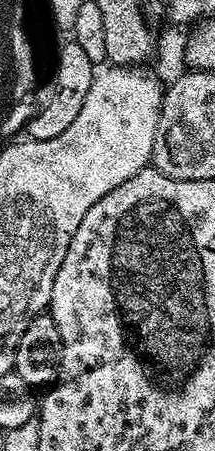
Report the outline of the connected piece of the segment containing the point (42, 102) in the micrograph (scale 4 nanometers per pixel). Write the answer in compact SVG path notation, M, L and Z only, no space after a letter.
M67 39L55 57L55 70L52 71L51 78L38 86L40 89L36 91L35 97L33 93L33 112L25 126L26 136L32 141L57 139L61 131L68 129L85 104L85 95L89 95L89 87L96 72L96 62L85 55L84 49L74 39Z

